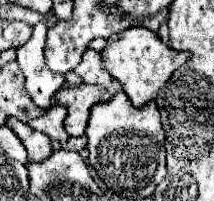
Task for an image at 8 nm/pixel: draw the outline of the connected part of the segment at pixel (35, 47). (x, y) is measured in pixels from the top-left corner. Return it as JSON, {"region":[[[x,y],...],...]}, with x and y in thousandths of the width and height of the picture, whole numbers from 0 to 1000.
{"region":[[[224,95],[159,124],[150,184],[84,244],[84,323],[121,383],[121,453],[178,532],[234,532],[252,463],[290,433],[299,373],[243,363],[206,303],[206,204],[215,204]]]}

